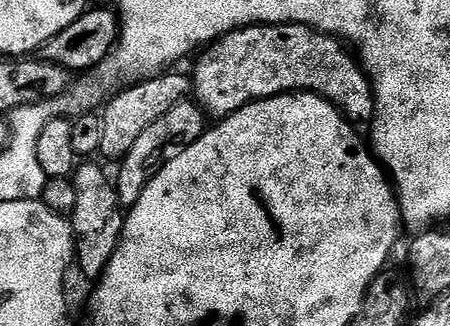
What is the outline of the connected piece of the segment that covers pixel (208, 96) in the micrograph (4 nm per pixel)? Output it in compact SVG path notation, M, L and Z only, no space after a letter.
M280 22L274 26L268 24L243 26L240 30L232 30L231 33L204 47L199 57L201 59L198 60L197 67L191 70L191 94L197 105L213 120L231 116L239 112L239 108L264 98L302 92L317 94L320 98L332 102L354 124L372 123L377 111L373 85L369 82L368 74L362 70L360 61L333 35L323 34L312 26L294 22Z

